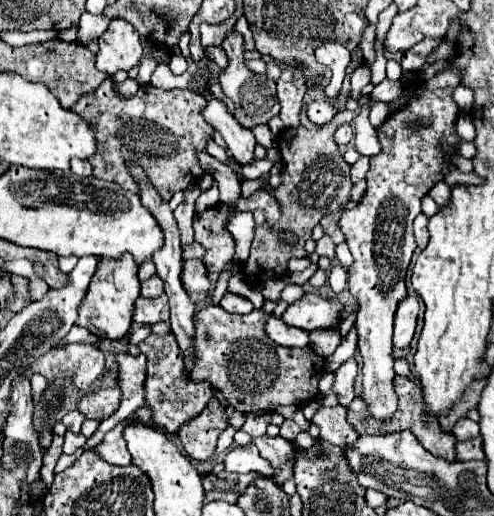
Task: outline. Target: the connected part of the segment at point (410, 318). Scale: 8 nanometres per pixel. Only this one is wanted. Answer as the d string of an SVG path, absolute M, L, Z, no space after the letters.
M408 295L402 305L398 305L396 319L394 319L394 347L406 349L410 347L414 327L418 317L418 299L414 295Z

